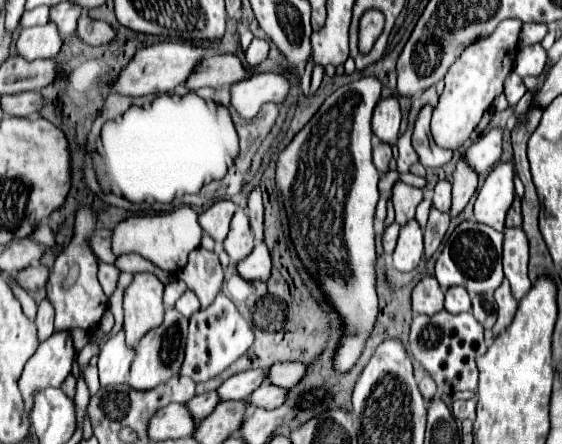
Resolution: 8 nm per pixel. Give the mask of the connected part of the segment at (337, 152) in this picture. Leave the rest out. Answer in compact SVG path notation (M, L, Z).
M376 78L338 88L286 146L276 166L276 184L284 196L296 252L346 320L346 336L334 358L338 372L348 372L356 364L378 314L372 220L380 174L372 162L370 120L380 90Z

